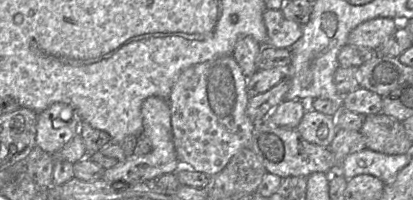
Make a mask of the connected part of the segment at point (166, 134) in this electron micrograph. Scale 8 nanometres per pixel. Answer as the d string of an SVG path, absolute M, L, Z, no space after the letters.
M156 96L148 97L142 103L141 114L143 119L142 134L150 140L151 151L145 155L128 156L124 162L106 169L102 179L109 184L116 182L126 184L147 182L161 175L176 172L179 169L179 162L173 142L171 112L168 102Z

